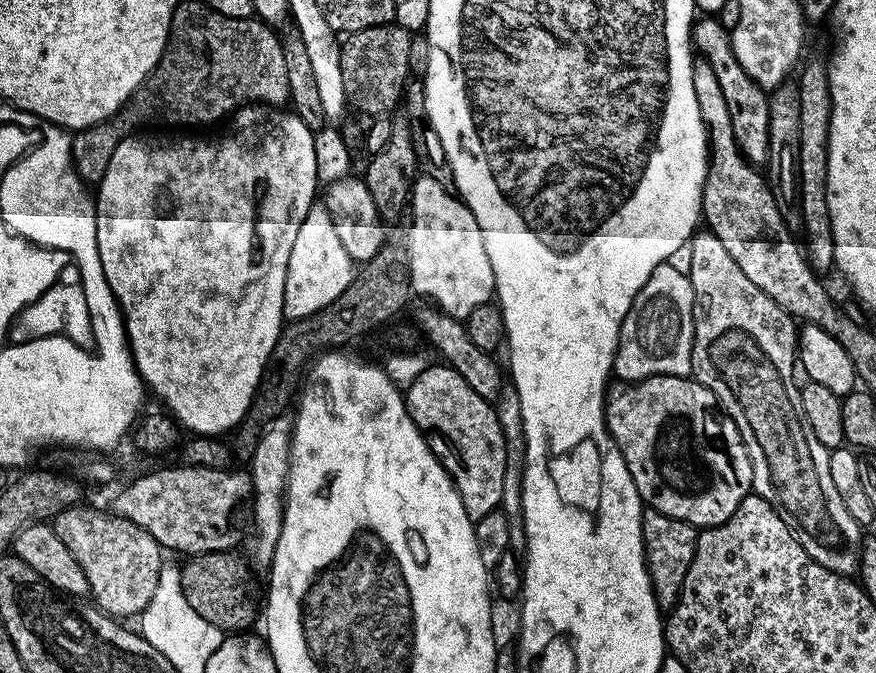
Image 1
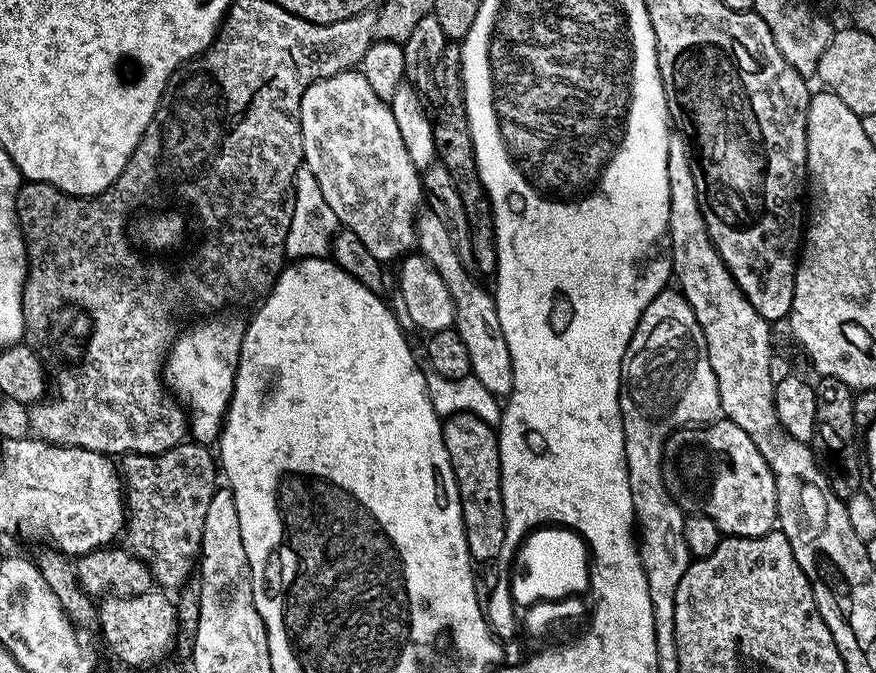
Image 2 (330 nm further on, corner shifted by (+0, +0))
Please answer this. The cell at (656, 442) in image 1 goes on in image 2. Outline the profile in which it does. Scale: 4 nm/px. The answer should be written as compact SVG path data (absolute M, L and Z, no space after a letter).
M717 418L707 426L689 426L679 428L677 432L672 433L664 444L664 484L668 487L669 494L679 508L684 509L688 514L710 518L710 522L714 522L714 526L718 526L724 536L765 536L767 532L773 531L777 527L778 494L776 493L774 474L770 470L770 466L766 466L766 458L762 458L762 454L758 454L758 446L754 446L750 434L746 434L746 430L742 430L742 426L738 426L730 419Z

